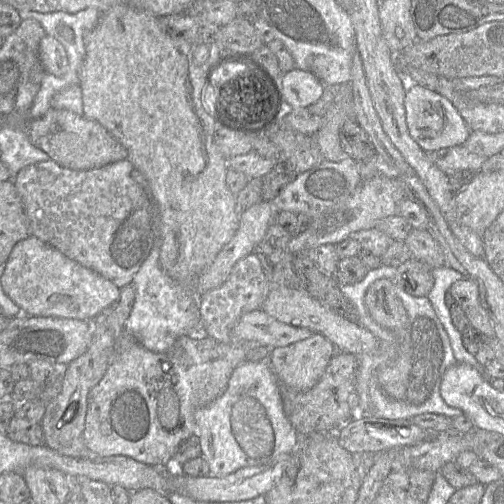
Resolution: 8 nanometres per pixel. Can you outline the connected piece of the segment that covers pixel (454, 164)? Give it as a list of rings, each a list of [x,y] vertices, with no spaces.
[[[464,145],[428,152],[431,161],[443,172],[452,174],[456,171],[480,171],[488,158],[470,152]]]

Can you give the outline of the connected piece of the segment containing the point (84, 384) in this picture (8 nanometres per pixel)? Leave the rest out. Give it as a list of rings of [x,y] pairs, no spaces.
[[[113,306],[100,312],[92,321],[93,338],[88,349],[64,367],[61,392],[46,403],[41,421],[44,444],[58,453],[74,458],[90,458],[83,432],[88,411],[88,395],[102,379],[115,352],[115,342],[121,333],[121,326],[113,312]]]

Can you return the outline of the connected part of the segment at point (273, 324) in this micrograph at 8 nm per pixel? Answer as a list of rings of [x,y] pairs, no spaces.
[[[255,310],[239,319],[233,335],[237,341],[247,341],[273,349],[305,340],[313,332],[308,328],[280,322],[262,310]]]

